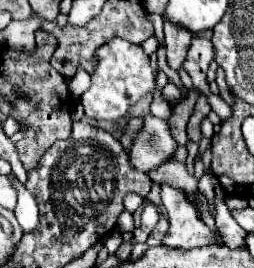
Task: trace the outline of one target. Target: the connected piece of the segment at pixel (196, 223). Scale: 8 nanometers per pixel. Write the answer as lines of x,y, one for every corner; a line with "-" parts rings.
162,186
162,204
168,212
170,228
162,238
162,244
166,248
182,248
192,250
200,246
224,243
221,235
212,234
212,230
196,216
196,208
180,194
178,190
172,190
172,186

